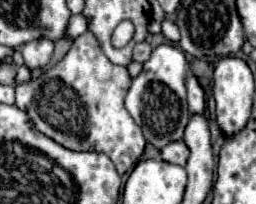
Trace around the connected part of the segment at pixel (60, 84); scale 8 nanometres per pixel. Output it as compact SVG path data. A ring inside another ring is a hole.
M86 32L74 40L70 52L46 74L48 74L48 78L46 78L48 82L44 86L40 84L42 80L30 80L30 82L16 86L16 106L24 108L30 116L30 120L34 122L34 126L48 138L56 140L58 144L62 144L70 150L104 152L114 162L118 174L130 172L136 166L136 162L140 160L146 140L142 136L142 130L136 126L136 122L132 120L132 116L128 114L128 110L124 106L124 98L126 98L126 92L132 82L132 76L128 74L128 70L124 66L114 66L102 54L102 48L98 46L98 40L94 38L94 34Z

